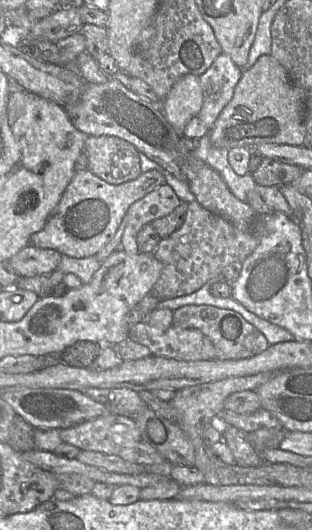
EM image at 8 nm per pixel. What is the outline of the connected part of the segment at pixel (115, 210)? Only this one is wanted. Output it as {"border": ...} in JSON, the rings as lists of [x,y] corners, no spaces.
{"border":[[[89,169],[76,171],[43,229],[31,235],[30,245],[54,249],[73,258],[94,256],[113,239],[129,207],[164,184],[164,176],[156,170],[120,185],[109,184]]]}

